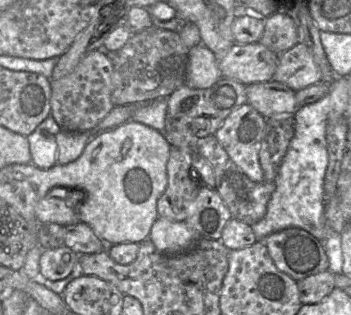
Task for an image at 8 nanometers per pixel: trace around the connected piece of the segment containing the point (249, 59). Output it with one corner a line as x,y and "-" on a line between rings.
259,42
248,44
234,43
227,52
218,56
218,67
222,77
231,78
249,85
272,80
277,69
278,60
278,54

